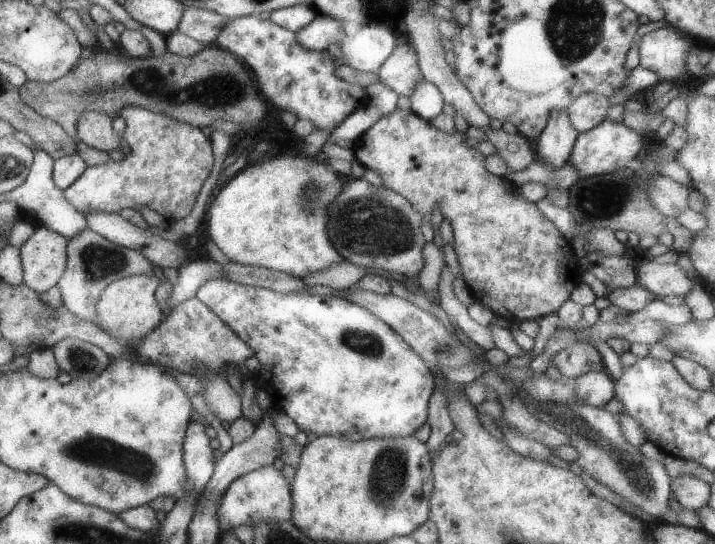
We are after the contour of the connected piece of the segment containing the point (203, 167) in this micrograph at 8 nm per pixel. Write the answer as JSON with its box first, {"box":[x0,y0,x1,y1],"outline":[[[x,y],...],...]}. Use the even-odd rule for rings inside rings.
{"box":[62,105,213,224],"outline":[[[137,105],[124,106],[116,116],[121,116],[125,121],[121,137],[128,144],[130,152],[124,158],[113,157],[103,164],[85,167],[83,174],[62,190],[65,200],[81,214],[87,209],[118,213],[125,207],[135,209],[137,206],[147,206],[161,214],[170,224],[187,216],[205,178],[209,176],[209,170],[213,168],[213,154],[207,131]]]}

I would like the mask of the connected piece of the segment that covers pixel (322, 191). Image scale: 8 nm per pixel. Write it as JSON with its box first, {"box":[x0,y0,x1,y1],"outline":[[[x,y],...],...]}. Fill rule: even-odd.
{"box":[205,153,350,279],"outline":[[[281,153],[272,158],[268,158],[267,160],[259,161],[259,164],[245,166],[233,177],[220,185],[211,195],[211,201],[207,210],[207,228],[205,228],[206,234],[210,240],[216,244],[217,248],[223,252],[228,260],[233,263],[249,265],[251,267],[263,267],[264,269],[271,269],[272,271],[281,271],[300,279],[307,273],[312,273],[316,270],[321,270],[326,266],[337,264],[338,262],[341,262],[341,259],[343,259],[337,252],[336,248],[331,244],[331,240],[325,232],[326,206],[329,204],[330,200],[333,200],[334,196],[337,196],[337,193],[348,183],[350,178],[350,176],[343,176],[333,171],[322,157],[308,159],[295,153]]]}

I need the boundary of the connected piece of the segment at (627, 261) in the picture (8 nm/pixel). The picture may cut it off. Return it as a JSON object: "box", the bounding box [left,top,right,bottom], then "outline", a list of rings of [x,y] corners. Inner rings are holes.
{"box":[587,253,637,291],"outline":[[[587,253],[588,271],[595,275],[609,291],[627,288],[637,284],[637,259],[626,257],[606,257],[599,253]]]}

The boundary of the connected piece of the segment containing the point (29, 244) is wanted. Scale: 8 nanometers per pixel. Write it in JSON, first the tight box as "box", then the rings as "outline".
{"box":[19,226,67,293],"outline":[[[35,226],[34,232],[19,248],[22,264],[22,282],[27,288],[42,293],[56,286],[66,267],[67,239],[45,226]]]}

